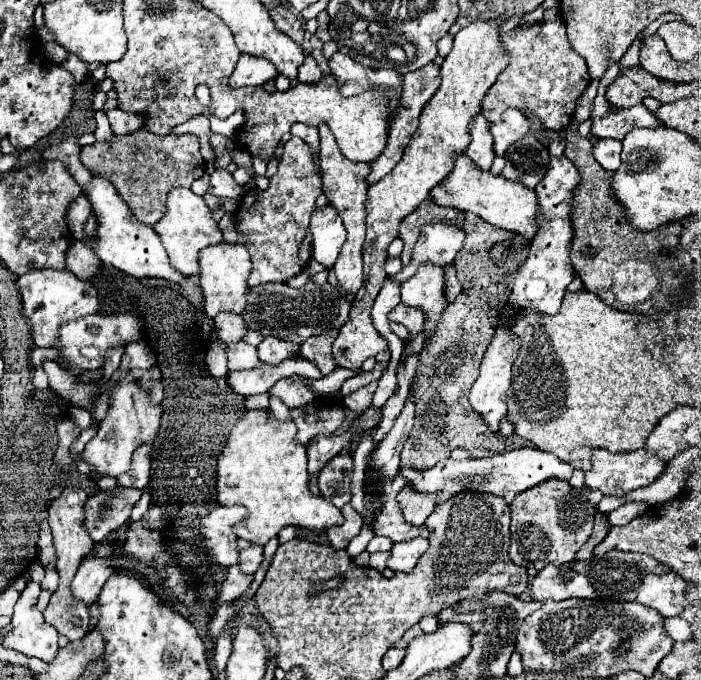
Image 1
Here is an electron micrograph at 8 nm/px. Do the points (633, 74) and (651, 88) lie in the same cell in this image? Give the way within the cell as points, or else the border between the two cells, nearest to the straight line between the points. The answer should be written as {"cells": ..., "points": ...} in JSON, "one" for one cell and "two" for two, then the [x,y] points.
{"cells":"one","points":[[642,82]]}

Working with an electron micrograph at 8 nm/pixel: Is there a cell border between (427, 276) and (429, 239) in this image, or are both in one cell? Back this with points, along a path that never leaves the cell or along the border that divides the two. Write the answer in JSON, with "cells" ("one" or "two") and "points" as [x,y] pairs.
{"cells":"two","points":[[401,284],[411,279],[424,263],[433,263],[435,266],[442,268]]}

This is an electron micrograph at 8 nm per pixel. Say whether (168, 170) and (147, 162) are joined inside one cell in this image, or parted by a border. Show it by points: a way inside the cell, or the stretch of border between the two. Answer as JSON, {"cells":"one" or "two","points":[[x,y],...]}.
{"cells":"one","points":[[158,166]]}

